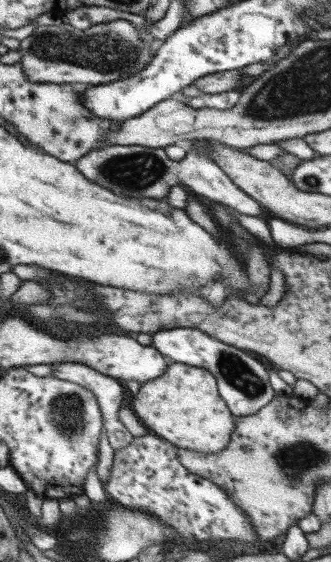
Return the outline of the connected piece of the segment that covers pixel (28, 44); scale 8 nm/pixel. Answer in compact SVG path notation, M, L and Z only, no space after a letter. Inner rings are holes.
M124 19L98 23L86 30L74 29L71 33L57 25L40 26L21 41L20 65L30 83L88 84L92 87L140 73L154 59L157 46L145 44L137 28Z

